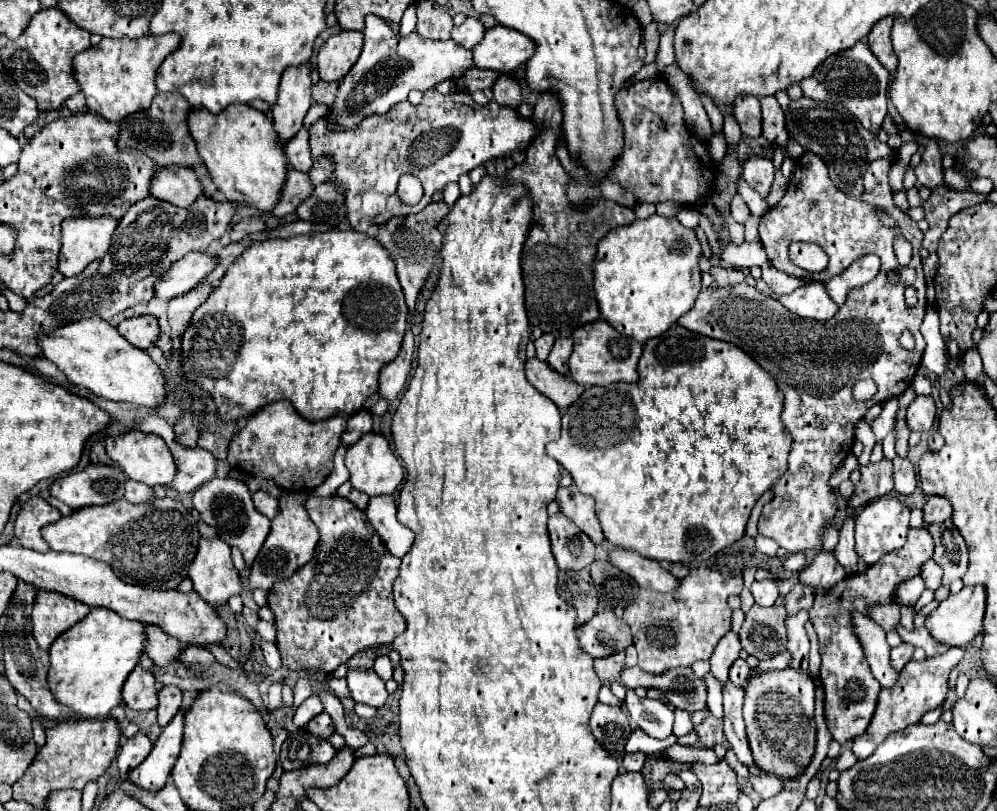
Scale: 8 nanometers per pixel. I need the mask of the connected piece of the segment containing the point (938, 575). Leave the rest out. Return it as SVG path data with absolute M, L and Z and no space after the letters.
M932 559L930 561L926 561L922 567L920 567L920 573L918 573L922 579L924 579L924 583L926 583L926 589L930 589L930 591L936 591L942 583L940 583L940 579L942 579L942 569L940 569L940 565L936 565Z

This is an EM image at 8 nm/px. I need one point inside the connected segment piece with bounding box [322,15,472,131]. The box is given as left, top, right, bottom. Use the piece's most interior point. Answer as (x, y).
(390, 66)

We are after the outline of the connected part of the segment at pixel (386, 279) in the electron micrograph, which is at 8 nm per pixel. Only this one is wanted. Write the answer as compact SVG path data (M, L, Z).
M354 229L348 231L326 231L326 233L308 233L308 235L296 235L290 239L266 239L266 241L254 241L250 247L228 267L226 275L222 277L220 285L210 293L206 303L202 303L194 317L192 325L186 329L182 337L182 373L196 381L204 391L208 391L218 405L218 413L222 421L236 421L242 415L250 415L256 409L264 407L270 401L276 399L288 399L296 407L296 411L306 419L326 419L330 415L352 415L360 411L366 397L378 391L378 373L382 367L386 367L390 361L396 359L402 337L406 333L406 317L408 307L404 301L404 293L396 275L396 265L390 259L390 253L376 243L374 237L368 237L366 233L358 233Z

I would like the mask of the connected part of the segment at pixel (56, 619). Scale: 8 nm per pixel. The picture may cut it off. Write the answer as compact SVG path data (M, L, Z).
M38 591L32 609L34 639L44 651L48 651L58 635L76 625L88 613L90 607L76 599L70 599L56 591Z

